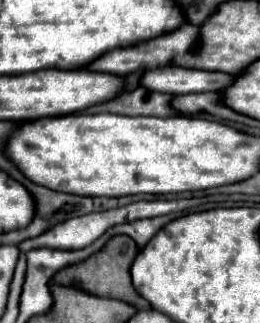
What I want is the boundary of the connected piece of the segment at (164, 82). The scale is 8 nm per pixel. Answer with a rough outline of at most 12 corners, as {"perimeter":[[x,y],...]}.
{"perimeter":[[155,68],[141,86],[173,96],[223,92],[235,82],[225,72]]}

